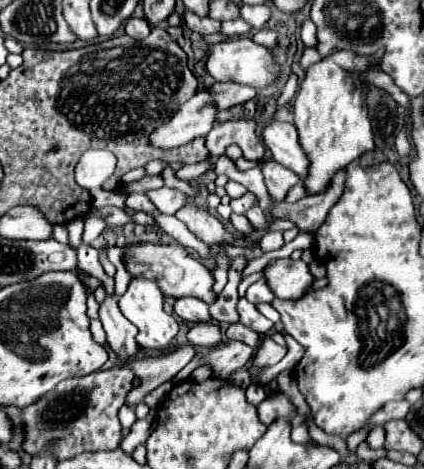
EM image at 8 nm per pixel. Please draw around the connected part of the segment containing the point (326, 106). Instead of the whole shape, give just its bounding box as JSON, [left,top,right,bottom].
[294,52,380,196]

